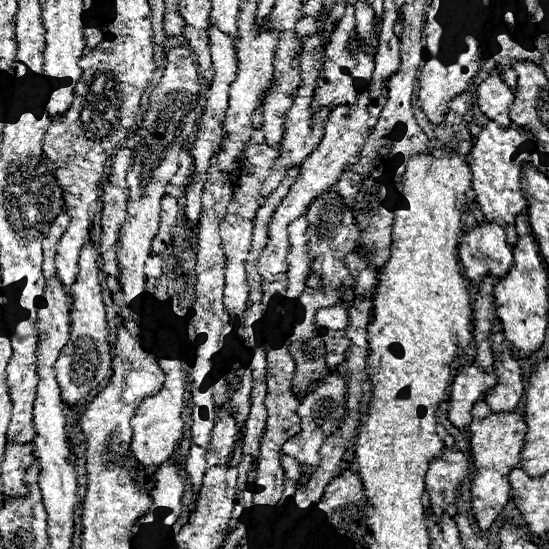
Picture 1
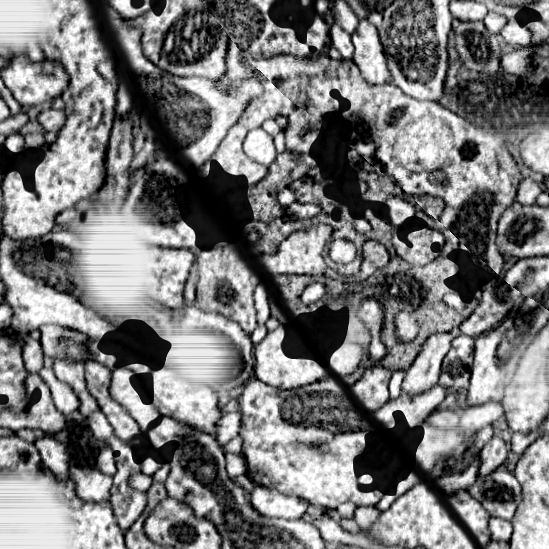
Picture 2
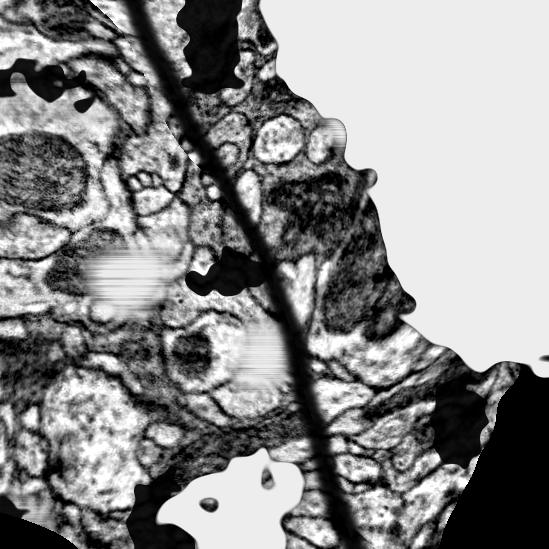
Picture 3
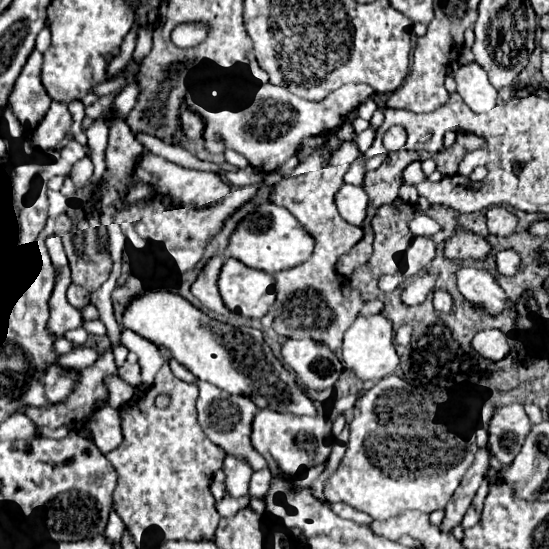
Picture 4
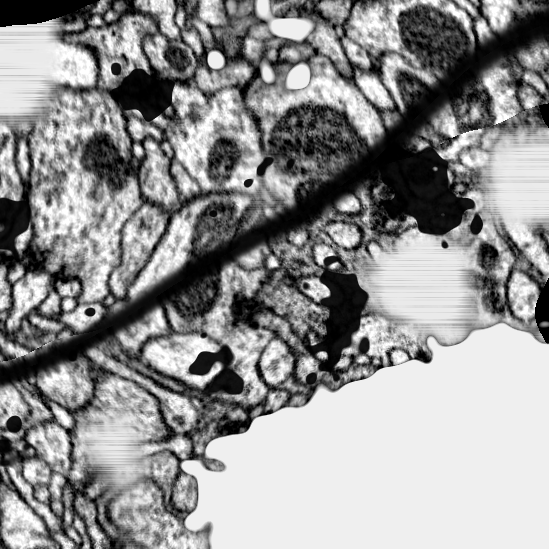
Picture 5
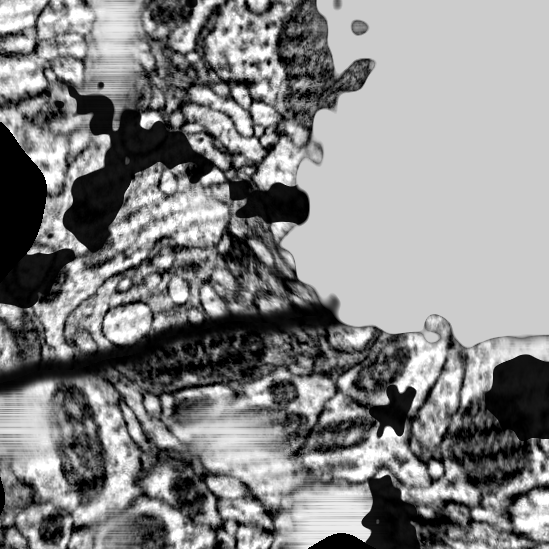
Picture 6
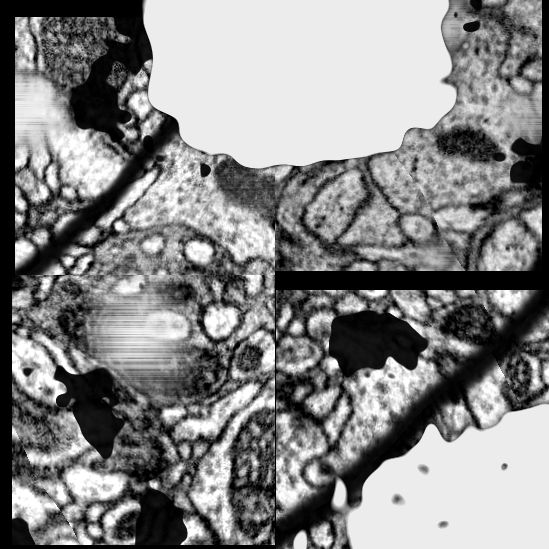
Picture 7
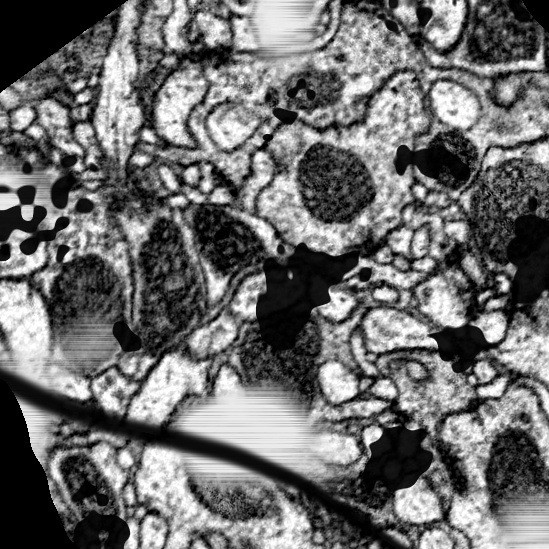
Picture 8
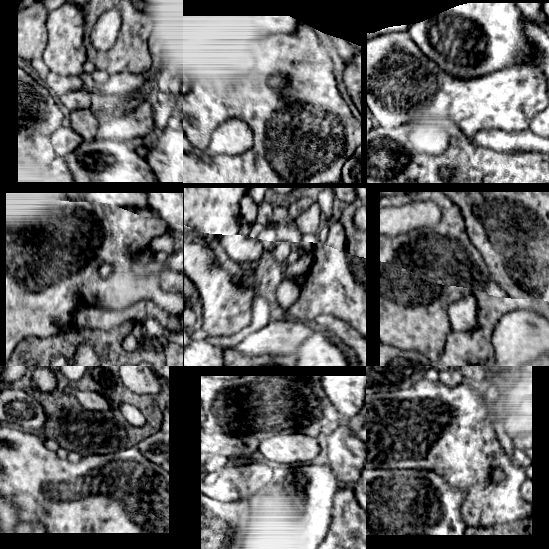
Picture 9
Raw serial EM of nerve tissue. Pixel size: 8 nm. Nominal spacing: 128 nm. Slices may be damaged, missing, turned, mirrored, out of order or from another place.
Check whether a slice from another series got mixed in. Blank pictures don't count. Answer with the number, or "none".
1

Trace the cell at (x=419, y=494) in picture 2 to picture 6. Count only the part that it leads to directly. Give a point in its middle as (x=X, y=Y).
(x=145, y=544)

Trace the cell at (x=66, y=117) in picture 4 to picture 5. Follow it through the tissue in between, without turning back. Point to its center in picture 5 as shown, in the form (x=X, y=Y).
(x=21, y=528)

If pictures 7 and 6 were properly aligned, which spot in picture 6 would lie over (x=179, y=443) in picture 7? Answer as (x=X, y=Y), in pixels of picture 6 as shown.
(x=154, y=435)

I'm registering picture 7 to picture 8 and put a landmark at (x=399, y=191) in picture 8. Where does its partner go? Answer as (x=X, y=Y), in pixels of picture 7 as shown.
(x=518, y=97)

